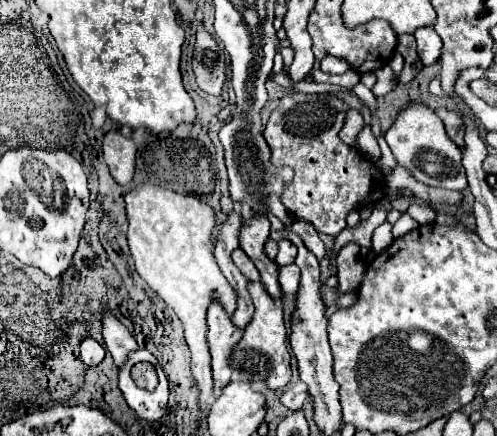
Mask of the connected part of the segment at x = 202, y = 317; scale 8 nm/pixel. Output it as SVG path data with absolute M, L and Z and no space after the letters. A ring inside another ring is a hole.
M150 183L130 191L126 197L126 215L130 221L128 245L136 263L138 275L156 291L178 315L186 331L186 343L192 353L192 375L200 389L202 405L212 393L210 353L206 343L206 311L212 303L220 303L228 315L236 309L236 293L220 271L212 253L212 233L216 213L210 205L192 195L174 193Z

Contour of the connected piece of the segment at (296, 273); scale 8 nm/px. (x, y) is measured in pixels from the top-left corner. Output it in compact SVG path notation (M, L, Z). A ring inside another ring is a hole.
M286 265L280 267L280 285L284 289L284 293L288 295L296 295L298 287L300 287L300 269L296 269L296 265Z

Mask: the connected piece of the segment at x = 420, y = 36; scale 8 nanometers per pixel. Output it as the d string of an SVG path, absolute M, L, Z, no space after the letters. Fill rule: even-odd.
M420 27L414 33L416 43L418 43L418 55L424 65L432 65L438 61L440 51L442 51L442 41L438 33L432 27Z

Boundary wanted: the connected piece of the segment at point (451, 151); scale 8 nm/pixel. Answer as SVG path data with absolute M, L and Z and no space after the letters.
M412 103L408 109L404 109L392 123L392 127L386 131L386 141L400 165L412 171L412 175L430 185L430 187L444 187L462 191L468 187L466 171L462 167L462 149L454 145L454 141L446 135L442 121L436 117L432 109L428 109L422 103Z

